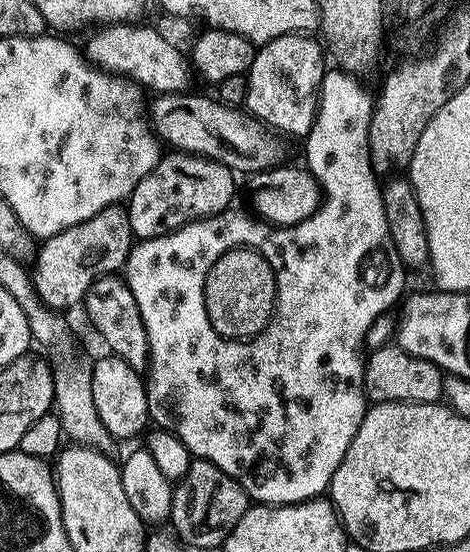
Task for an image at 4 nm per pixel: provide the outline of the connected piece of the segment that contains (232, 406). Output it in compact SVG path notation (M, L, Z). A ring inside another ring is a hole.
M327 69L322 75L322 81L326 83L326 94L318 91L318 98L342 98L342 106L362 106L362 114L358 114L358 110L354 110L350 118L342 114L342 126L338 126L338 170L330 170L330 182L324 185L330 186L330 195L324 198L314 214L305 218L304 221L294 226L278 228L278 244L282 244L286 250L265 250L262 254L263 259L276 270L277 287L280 290L281 299L264 332L254 335L249 340L222 338L208 320L208 312L204 308L204 280L208 276L208 268L212 268L212 256L218 255L223 251L223 247L230 246L230 243L241 242L244 245L255 245L258 242L259 219L257 217L251 216L247 222L230 222L230 218L224 217L221 213L213 214L211 218L186 223L187 228L192 228L192 238L180 240L180 256L174 256L174 238L168 237L167 234L161 234L155 238L143 238L137 244L131 245L124 267L124 281L129 286L132 296L136 296L136 304L140 308L140 316L144 320L144 328L148 332L150 344L148 376L150 374L152 380L149 376L149 381L145 383L149 417L154 422L158 421L155 423L161 429L173 430L179 440L190 449L195 459L216 464L224 473L231 474L246 489L251 499L258 504L309 502L311 498L325 495L329 491L332 476L340 460L344 460L344 452L348 452L348 444L352 444L368 409L368 399L362 380L364 362L361 357L358 359L358 344L360 348L360 343L365 339L369 326L378 317L385 315L394 301L395 303L399 301L404 292L402 285L405 284L406 276L408 276L408 270L397 255L392 236L389 235L381 195L374 192L370 196L356 196L356 191L362 192L366 188L365 182L360 180L360 174L371 173L370 155L366 152L366 129L370 127L372 113L371 91L366 86L358 90L358 86L350 82L350 72L345 69Z

